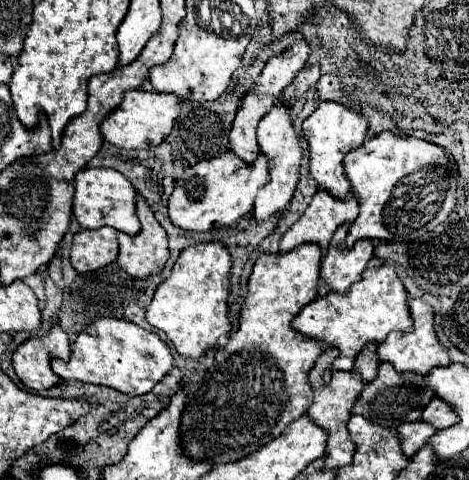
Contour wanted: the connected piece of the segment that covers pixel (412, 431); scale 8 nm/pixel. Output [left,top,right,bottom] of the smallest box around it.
[398,420,436,458]

